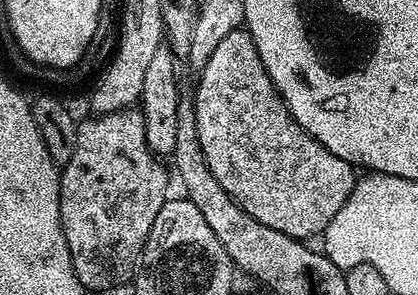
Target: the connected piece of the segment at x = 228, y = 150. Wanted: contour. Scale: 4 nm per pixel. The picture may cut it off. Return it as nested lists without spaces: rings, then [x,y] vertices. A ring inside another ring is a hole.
[[[244,27],[236,28],[234,32],[227,34],[227,38],[223,38],[223,42],[219,42],[215,54],[211,54],[211,58],[207,60],[207,66],[199,70],[198,76],[201,77],[197,80],[197,92],[192,93],[192,98],[195,122],[199,130],[199,146],[203,150],[203,158],[207,158],[207,166],[211,170],[211,174],[215,174],[215,178],[219,178],[219,186],[223,186],[223,190],[227,190],[227,194],[231,194],[231,198],[235,198],[235,202],[240,208],[247,210],[247,214],[251,214],[251,218],[263,222],[263,226],[271,226],[271,230],[279,230],[279,234],[287,234],[296,240],[308,241],[309,236],[320,237],[331,222],[331,218],[335,218],[335,214],[339,214],[343,202],[347,202],[351,190],[357,184],[359,176],[354,165],[339,158],[331,150],[327,150],[327,146],[323,146],[310,132],[305,132],[303,126],[299,126],[299,122],[295,122],[295,118],[289,112],[289,107],[285,105],[284,98],[277,91],[273,79],[269,77],[263,66],[263,62],[259,58],[259,50],[255,50],[255,42],[251,38],[251,34]]]

